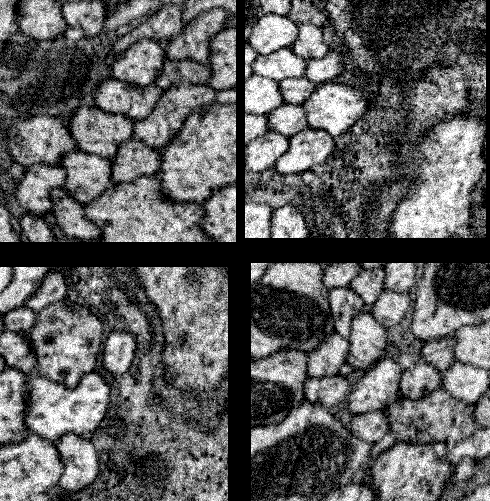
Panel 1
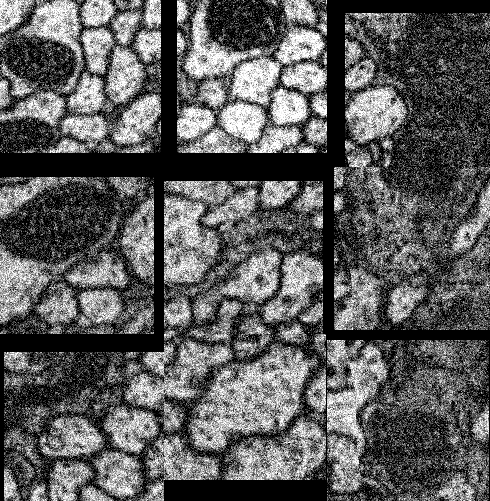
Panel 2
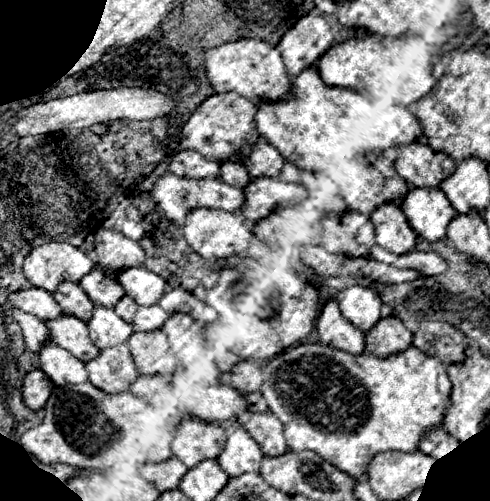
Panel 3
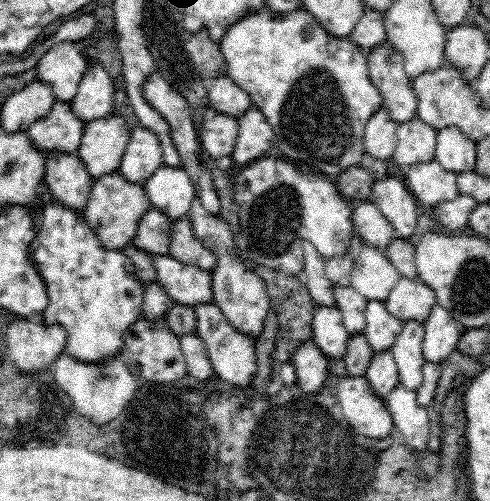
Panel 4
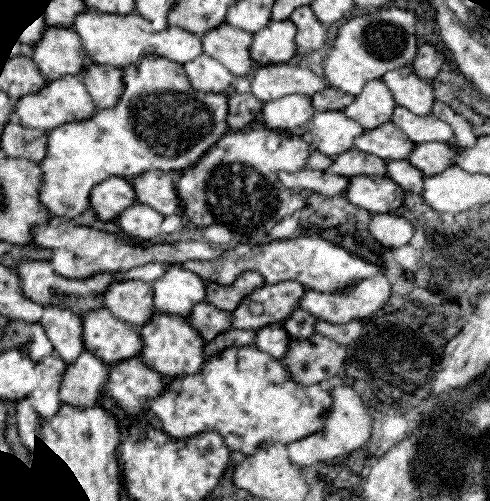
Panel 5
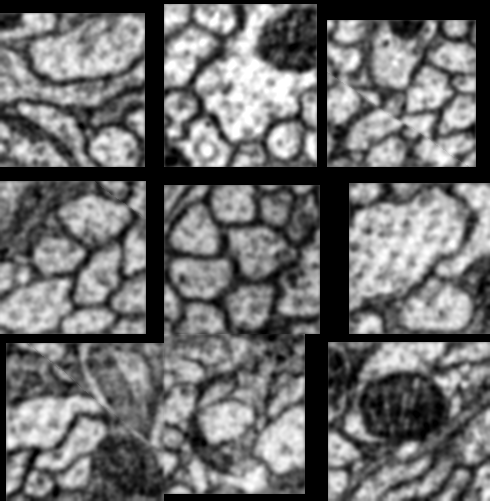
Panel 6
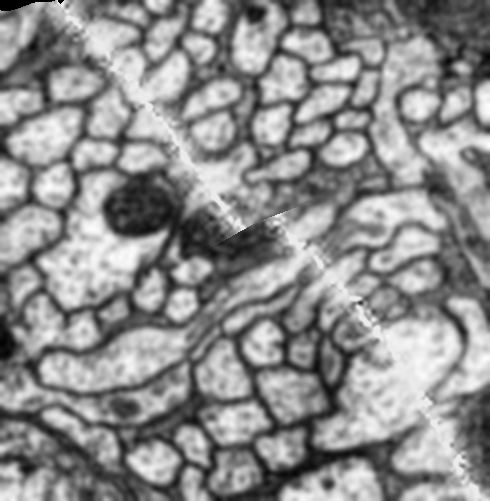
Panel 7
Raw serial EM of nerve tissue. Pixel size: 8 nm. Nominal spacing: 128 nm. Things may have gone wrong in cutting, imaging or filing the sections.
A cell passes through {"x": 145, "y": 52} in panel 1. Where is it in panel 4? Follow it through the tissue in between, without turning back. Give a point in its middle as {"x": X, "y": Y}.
{"x": 168, "y": 189}

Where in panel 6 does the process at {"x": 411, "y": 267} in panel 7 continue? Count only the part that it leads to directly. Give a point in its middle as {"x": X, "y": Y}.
{"x": 78, "y": 477}

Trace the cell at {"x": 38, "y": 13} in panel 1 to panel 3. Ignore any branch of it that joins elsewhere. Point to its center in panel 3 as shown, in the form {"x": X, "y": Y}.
{"x": 390, "y": 335}

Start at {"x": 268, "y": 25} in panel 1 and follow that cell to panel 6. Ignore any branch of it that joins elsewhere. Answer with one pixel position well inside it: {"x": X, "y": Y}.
{"x": 458, "y": 57}

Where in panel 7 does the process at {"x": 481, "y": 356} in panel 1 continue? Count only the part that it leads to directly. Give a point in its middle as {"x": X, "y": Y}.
{"x": 287, "y": 78}

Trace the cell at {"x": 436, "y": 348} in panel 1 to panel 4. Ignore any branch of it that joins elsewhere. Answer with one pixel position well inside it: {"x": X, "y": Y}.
{"x": 401, "y": 252}

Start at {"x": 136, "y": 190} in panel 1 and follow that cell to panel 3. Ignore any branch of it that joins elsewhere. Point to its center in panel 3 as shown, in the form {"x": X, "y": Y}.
{"x": 480, "y": 95}

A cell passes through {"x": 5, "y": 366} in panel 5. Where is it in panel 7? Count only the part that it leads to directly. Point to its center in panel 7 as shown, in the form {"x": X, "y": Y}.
{"x": 157, "y": 463}

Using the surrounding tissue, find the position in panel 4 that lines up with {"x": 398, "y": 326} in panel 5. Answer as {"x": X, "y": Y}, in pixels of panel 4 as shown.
{"x": 217, "y": 422}

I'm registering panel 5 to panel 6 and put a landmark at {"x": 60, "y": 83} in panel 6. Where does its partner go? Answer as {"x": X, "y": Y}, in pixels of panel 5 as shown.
{"x": 11, "y": 299}

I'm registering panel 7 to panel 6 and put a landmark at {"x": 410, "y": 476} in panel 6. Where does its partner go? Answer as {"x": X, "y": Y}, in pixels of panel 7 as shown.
{"x": 253, "y": 289}

